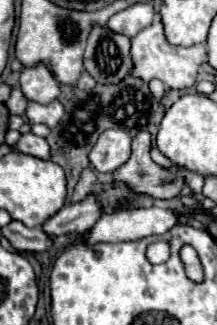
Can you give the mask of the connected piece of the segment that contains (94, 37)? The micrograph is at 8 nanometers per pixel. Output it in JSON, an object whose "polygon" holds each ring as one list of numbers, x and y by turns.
{"polygon":[[94,26,84,54,84,68,92,78,98,84,118,84,130,74,132,66,130,38,106,26]]}

